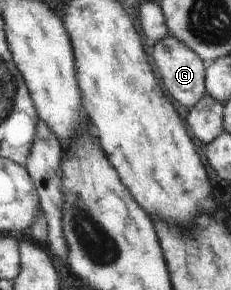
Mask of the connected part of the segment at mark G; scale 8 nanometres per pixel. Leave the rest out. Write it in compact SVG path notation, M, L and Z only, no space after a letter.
M172 35L152 43L154 61L168 93L184 105L194 107L207 93L204 63L192 49Z

